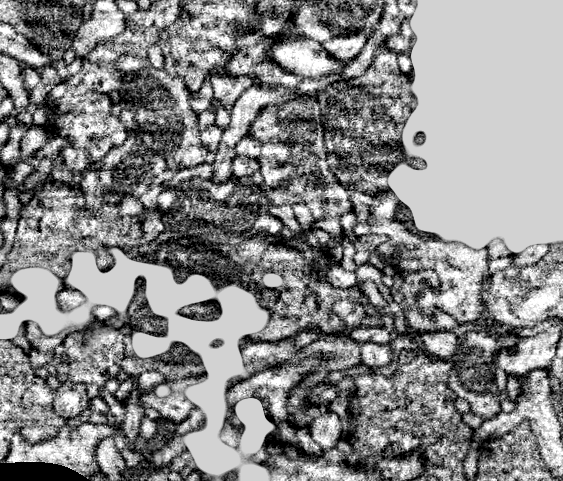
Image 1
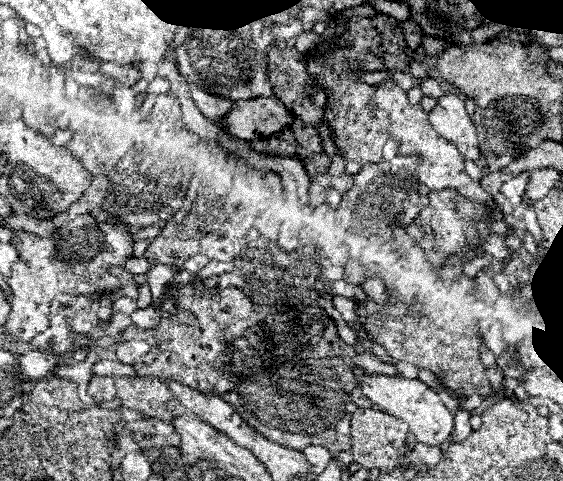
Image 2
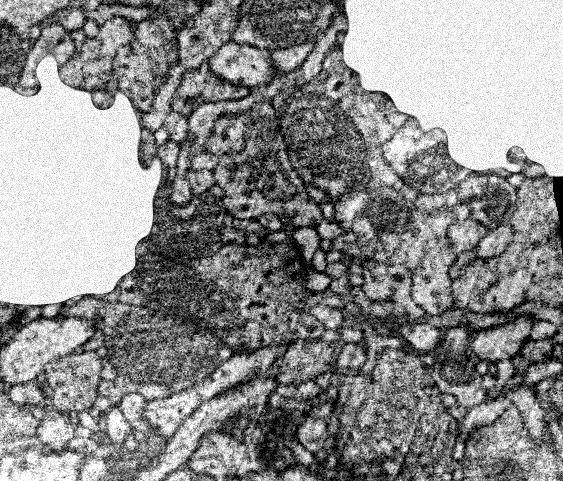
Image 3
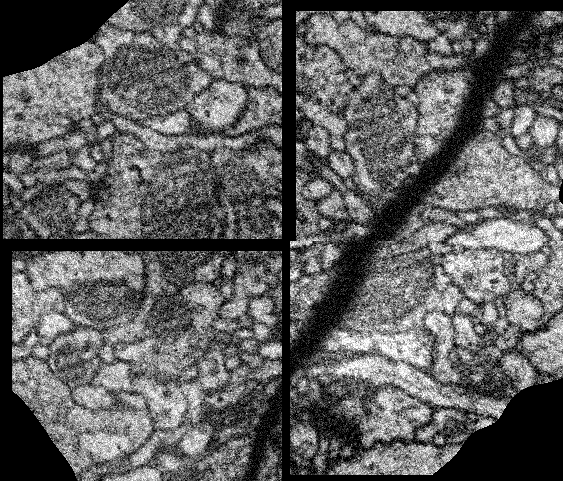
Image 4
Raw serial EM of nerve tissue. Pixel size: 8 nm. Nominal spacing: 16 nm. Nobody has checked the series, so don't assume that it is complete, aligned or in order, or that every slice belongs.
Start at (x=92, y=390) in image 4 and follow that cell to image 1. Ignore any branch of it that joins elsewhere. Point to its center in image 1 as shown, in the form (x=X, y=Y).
(x=528, y=256)

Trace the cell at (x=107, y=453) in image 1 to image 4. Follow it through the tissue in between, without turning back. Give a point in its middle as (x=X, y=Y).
(x=517, y=366)

